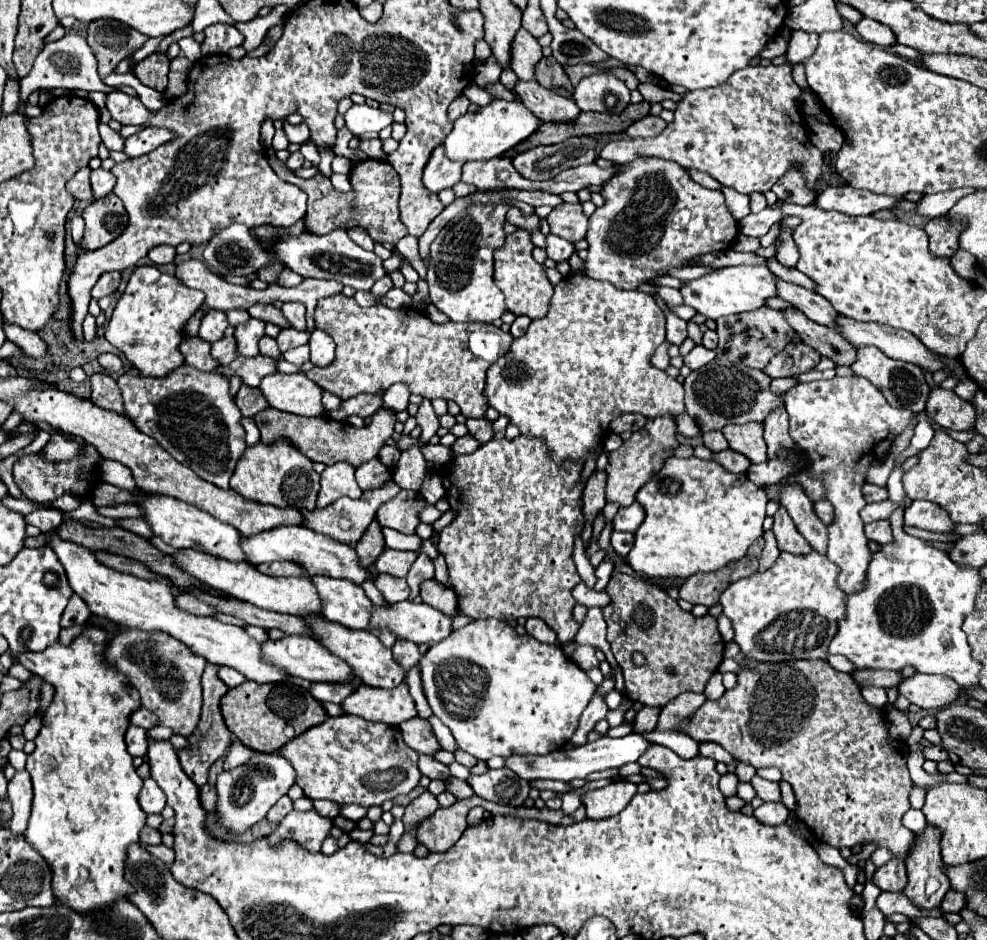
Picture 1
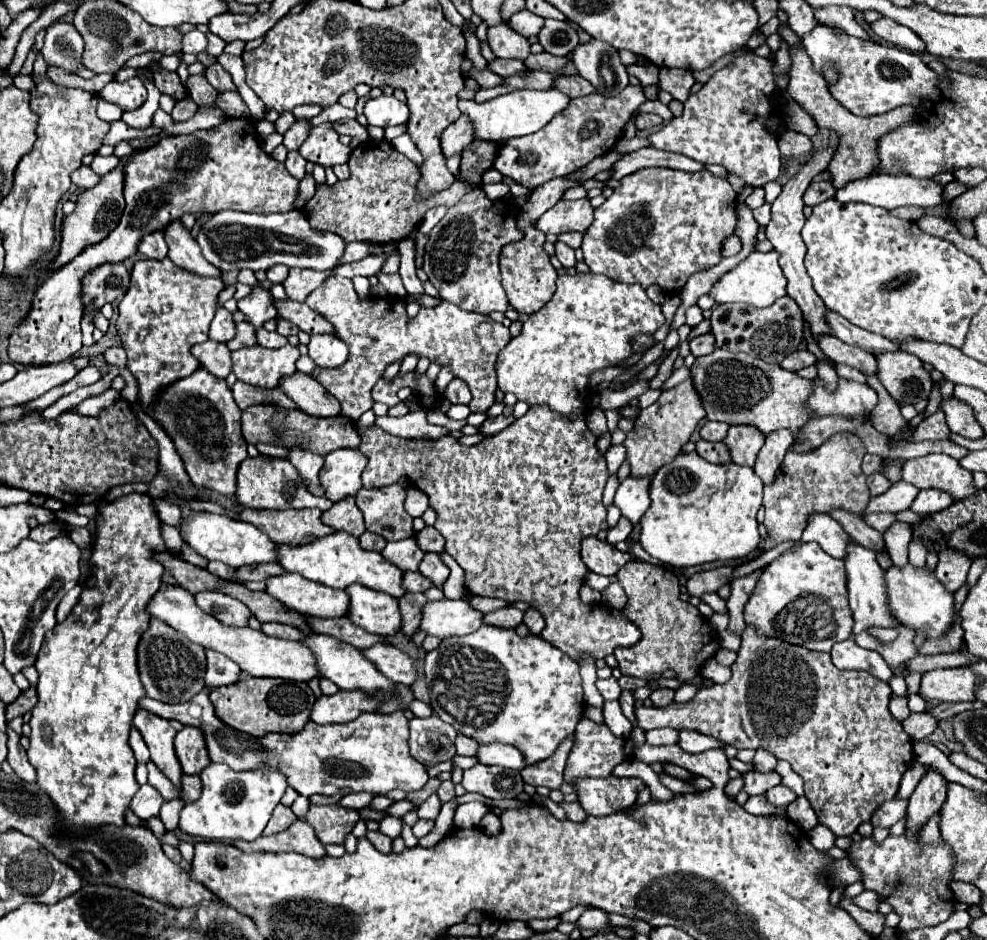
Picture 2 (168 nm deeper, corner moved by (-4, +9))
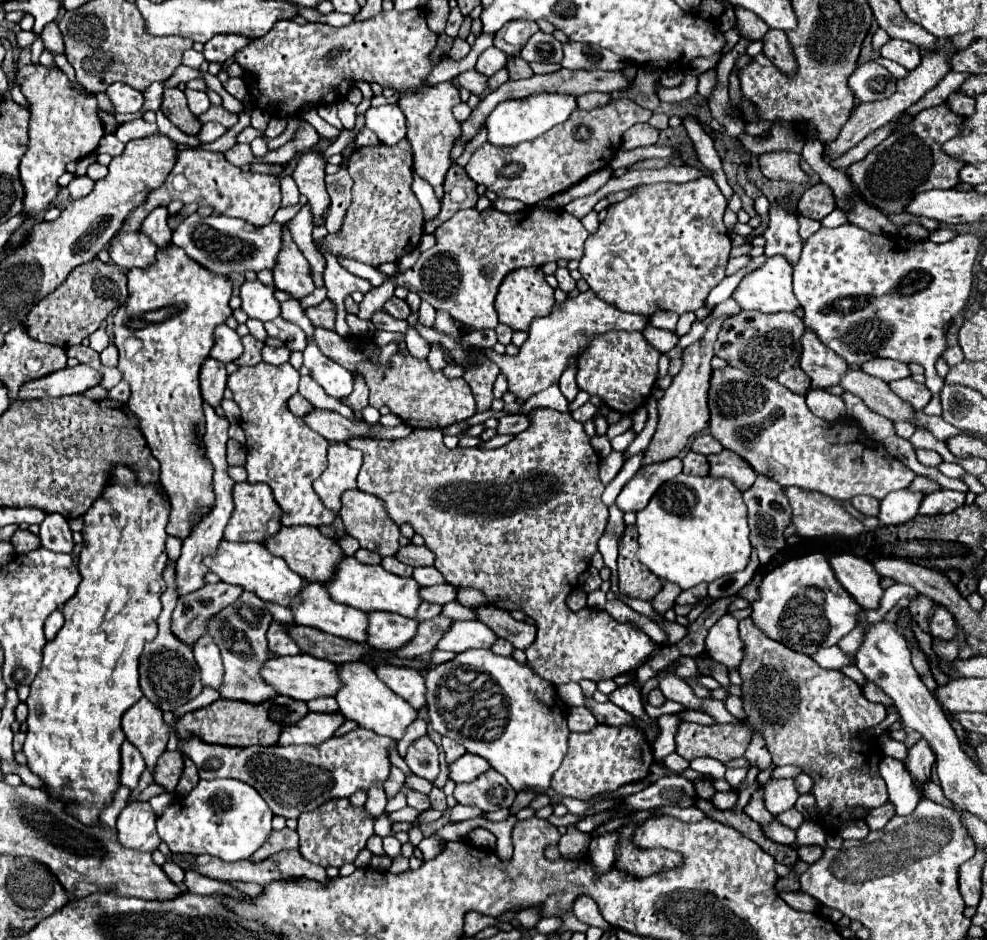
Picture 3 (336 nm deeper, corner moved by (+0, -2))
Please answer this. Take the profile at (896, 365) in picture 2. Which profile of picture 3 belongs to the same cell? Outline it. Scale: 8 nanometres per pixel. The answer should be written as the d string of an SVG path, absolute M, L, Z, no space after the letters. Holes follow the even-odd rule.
M910 376L902 378L902 380L894 380L888 386L890 386L890 390L894 394L898 394L904 402L908 402L914 410L922 410L930 402L930 398L932 398L930 390L924 384L914 382Z

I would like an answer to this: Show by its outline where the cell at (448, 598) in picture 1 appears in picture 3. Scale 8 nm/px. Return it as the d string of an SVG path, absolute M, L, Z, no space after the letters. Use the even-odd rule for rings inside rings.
M435 566L415 568L412 574L415 581L420 586L434 586L434 584L444 584L442 574L436 570Z

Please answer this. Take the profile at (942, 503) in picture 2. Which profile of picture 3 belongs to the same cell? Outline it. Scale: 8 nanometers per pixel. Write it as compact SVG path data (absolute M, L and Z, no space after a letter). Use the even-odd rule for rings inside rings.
M938 490L932 494L926 494L922 504L920 504L920 514L922 516L932 516L932 514L950 514L956 508L964 506L964 492L954 492L954 490Z

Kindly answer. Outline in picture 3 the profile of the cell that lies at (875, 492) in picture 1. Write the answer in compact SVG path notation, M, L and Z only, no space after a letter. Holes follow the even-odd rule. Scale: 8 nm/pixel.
M854 496L852 506L856 510L860 510L862 514L866 514L866 516L876 516L878 510L880 510L880 502L872 496Z

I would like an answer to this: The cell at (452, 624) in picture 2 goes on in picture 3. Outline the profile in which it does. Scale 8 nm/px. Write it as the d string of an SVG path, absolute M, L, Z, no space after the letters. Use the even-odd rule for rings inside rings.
M454 620L454 624L450 624L450 628L444 632L442 640L438 640L438 650L458 654L468 648L490 648L494 640L494 632L490 632L486 624L478 620Z

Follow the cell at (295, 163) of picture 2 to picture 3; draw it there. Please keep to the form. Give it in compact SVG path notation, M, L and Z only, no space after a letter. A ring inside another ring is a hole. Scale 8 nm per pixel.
M284 176L282 178L282 206L290 206L290 204L296 204L298 202L298 186L294 182L292 176Z

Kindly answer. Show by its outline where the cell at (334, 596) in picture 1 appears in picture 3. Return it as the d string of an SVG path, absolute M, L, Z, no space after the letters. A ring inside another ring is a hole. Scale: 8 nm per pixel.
M368 612L368 644L378 650L394 650L412 640L416 634L418 622L390 614L390 612Z

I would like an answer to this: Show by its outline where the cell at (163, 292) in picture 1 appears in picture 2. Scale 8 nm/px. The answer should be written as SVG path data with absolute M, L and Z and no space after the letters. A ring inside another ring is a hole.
M168 257L162 261L142 259L134 263L132 285L118 305L116 329L118 335L122 337L122 347L126 349L128 355L126 367L138 383L138 403L144 413L148 413L150 405L158 401L162 389L166 389L168 385L176 383L182 377L190 377L200 367L200 361L190 353L190 349L196 343L208 341L208 327L218 309L218 293L224 287L226 285L220 277L202 277L186 269L178 269Z

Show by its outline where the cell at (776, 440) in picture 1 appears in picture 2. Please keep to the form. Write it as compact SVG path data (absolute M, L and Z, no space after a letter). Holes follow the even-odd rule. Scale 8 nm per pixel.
M778 431L778 433L772 433L770 437L766 437L766 443L760 449L756 465L754 465L754 473L762 479L764 485L770 485L774 481L776 471L784 459L786 451L790 449L790 445L792 445L792 437L786 431Z

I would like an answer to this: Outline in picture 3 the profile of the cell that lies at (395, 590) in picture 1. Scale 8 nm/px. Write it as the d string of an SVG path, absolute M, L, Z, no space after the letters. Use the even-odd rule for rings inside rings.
M442 584L442 586L428 586L420 590L422 600L430 600L434 604L448 604L456 598L456 590L450 584Z

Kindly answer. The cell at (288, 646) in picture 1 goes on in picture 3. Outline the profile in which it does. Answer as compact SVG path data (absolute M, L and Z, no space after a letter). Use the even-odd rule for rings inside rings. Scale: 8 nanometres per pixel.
M358 662L358 664L338 664L338 676L342 680L342 688L336 694L336 702L340 706L340 712L348 718L358 722L362 728L374 730L380 736L390 736L394 740L400 740L404 734L404 728L416 720L416 710L398 694L394 694L378 676L374 674L374 668Z

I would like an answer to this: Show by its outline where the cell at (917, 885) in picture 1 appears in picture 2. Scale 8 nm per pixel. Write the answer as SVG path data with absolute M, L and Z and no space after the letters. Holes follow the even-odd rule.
M928 767L908 799L906 827L912 831L920 829L934 813L940 811L944 799L946 799L946 779L938 769Z

